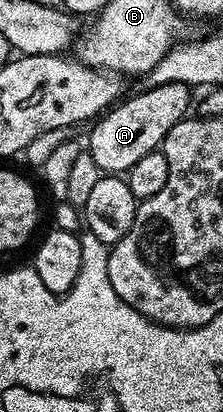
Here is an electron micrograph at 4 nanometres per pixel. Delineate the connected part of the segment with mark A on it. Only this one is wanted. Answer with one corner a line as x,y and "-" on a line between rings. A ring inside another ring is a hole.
156,83
140,95
124,98
94,120
89,152
103,173
125,173
145,153
156,150
163,139
188,114
192,88
186,83

